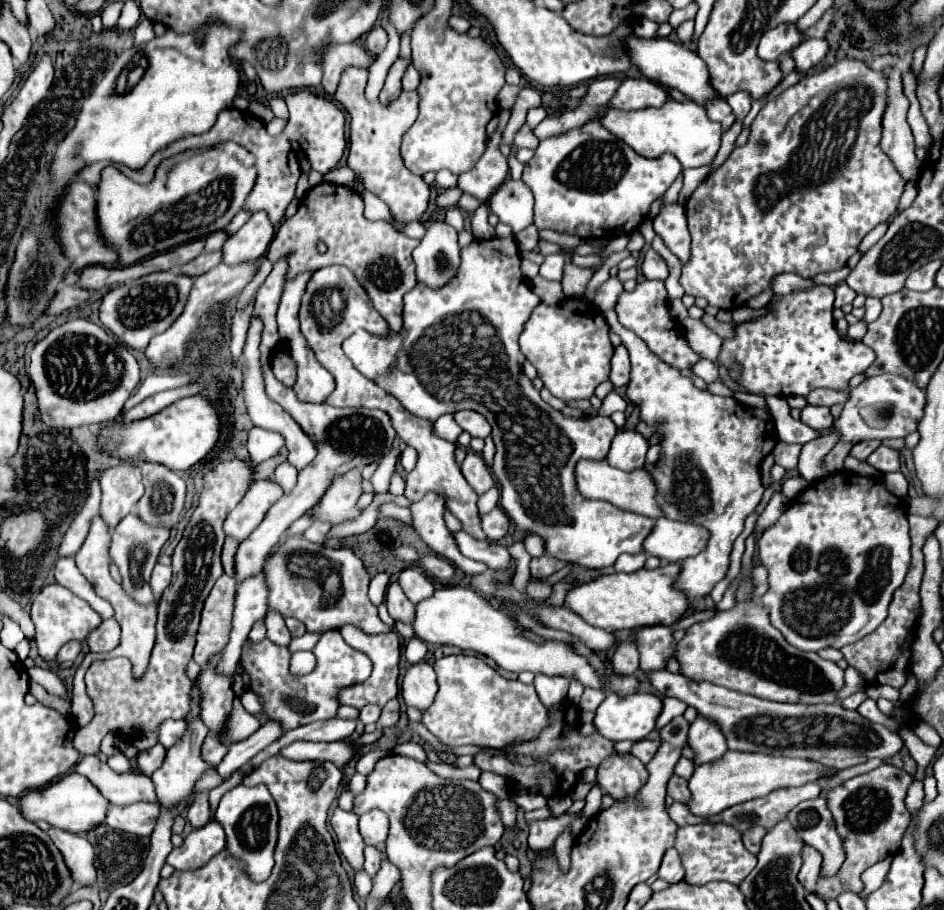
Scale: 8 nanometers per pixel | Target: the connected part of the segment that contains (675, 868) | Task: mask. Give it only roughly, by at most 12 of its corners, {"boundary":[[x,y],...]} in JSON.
{"boundary":[[667,849],[657,875],[679,883],[683,869],[679,853]]}

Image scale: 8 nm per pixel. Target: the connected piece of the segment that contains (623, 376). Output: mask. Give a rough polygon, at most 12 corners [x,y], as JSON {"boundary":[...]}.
{"boundary":[[619,345],[611,359],[609,381],[615,387],[629,383],[629,353]]}

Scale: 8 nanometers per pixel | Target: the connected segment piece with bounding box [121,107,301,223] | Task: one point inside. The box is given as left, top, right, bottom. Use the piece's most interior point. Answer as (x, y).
(278, 166)

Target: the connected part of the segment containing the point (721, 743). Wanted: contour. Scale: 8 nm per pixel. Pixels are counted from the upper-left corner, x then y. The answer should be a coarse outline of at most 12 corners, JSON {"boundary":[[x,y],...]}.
{"boundary":[[697,715],[689,729],[695,765],[719,759],[727,741],[715,721]]}

